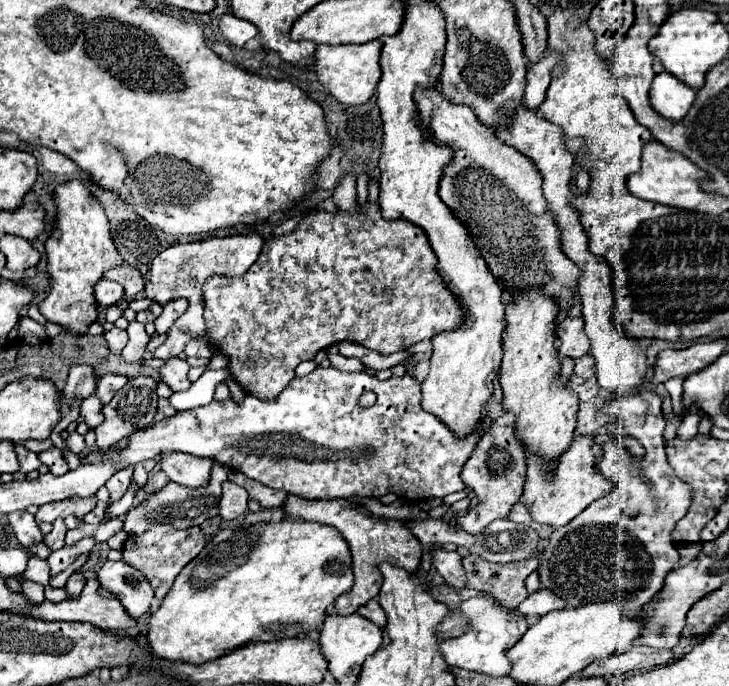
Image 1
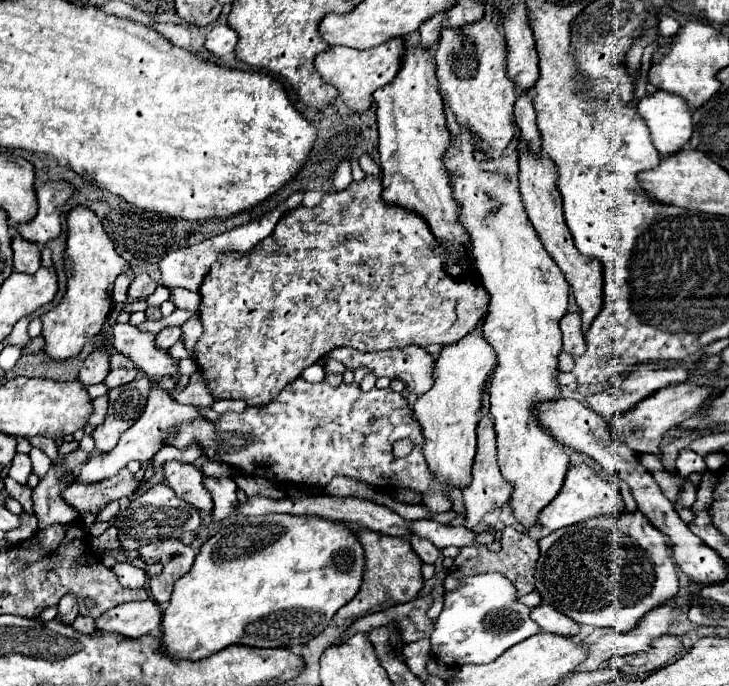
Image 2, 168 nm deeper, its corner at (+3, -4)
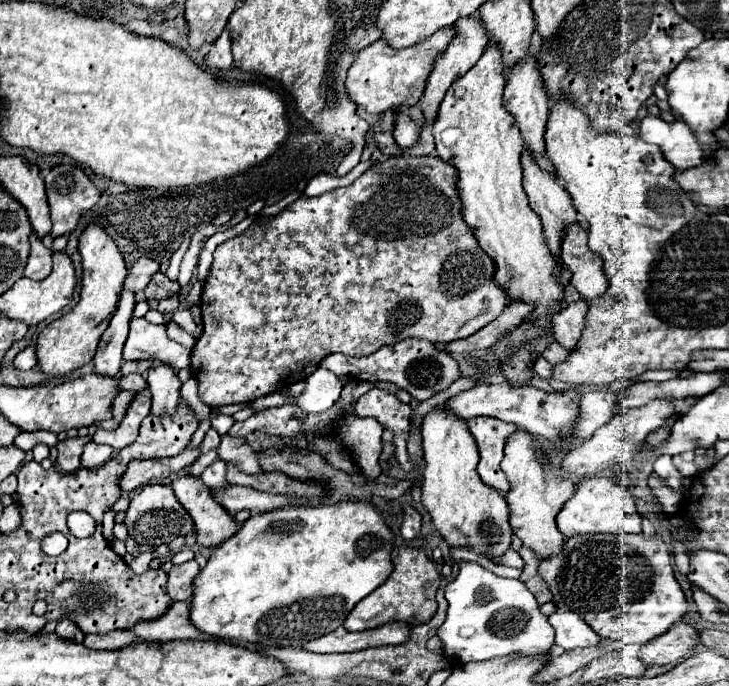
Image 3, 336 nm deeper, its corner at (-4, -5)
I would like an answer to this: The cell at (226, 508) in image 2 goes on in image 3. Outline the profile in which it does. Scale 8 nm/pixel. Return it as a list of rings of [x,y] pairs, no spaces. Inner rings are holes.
[[[217,459],[215,463],[211,463],[211,465],[201,473],[201,479],[203,479],[203,483],[205,483],[209,489],[213,489],[213,491],[225,491],[225,489],[229,487],[225,473],[227,473],[227,465],[225,465],[221,459]]]

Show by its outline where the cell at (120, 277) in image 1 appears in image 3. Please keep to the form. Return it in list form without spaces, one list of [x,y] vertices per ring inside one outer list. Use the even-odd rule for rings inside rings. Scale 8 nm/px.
[[[155,273],[143,293],[145,293],[145,299],[147,301],[151,301],[151,299],[161,301],[161,299],[165,299],[169,295],[175,295],[177,291],[179,291],[179,285],[177,283],[169,281],[167,275],[163,275],[163,273]]]

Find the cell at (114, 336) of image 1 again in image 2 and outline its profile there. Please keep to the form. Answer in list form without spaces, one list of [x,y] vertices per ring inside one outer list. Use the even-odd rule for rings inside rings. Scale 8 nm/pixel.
[[[130,322],[112,326],[112,346],[136,362],[150,380],[160,380],[166,374],[176,376],[178,372],[178,360],[156,346],[156,336],[138,330],[138,326],[132,326]]]

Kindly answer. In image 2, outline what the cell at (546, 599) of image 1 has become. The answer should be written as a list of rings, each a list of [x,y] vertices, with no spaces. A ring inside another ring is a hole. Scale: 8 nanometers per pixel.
[[[540,604],[538,608],[534,608],[532,610],[532,620],[544,632],[550,632],[550,634],[560,634],[560,636],[568,636],[568,638],[580,634],[580,626],[574,620],[560,614],[558,610],[554,610],[548,604]]]

